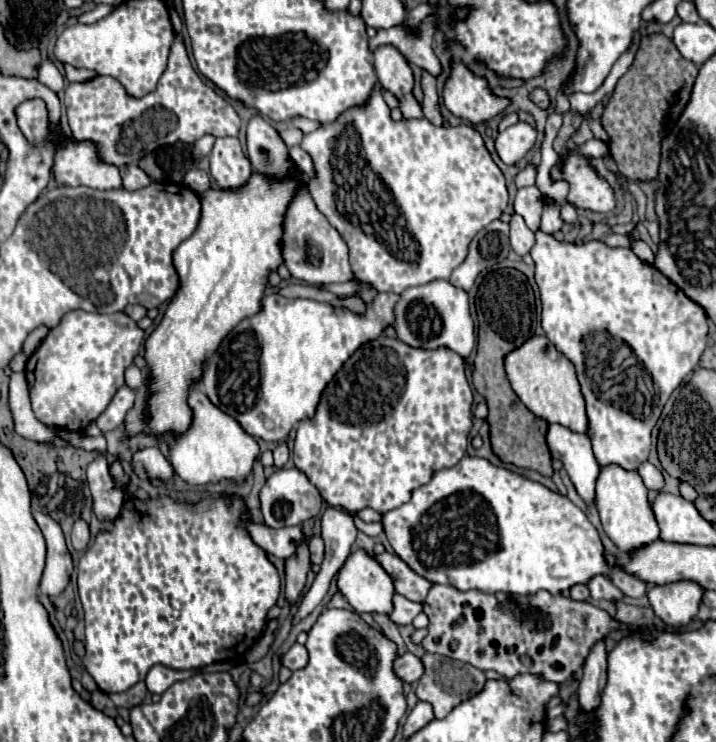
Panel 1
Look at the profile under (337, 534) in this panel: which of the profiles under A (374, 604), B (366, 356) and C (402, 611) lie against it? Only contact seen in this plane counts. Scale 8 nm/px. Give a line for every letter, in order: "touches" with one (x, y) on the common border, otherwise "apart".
A: touches (344, 561)
B: touches (340, 508)
C: apart

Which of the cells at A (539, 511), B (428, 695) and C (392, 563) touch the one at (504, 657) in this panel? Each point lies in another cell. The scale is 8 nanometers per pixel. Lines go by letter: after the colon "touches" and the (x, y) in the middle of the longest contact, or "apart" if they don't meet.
A: touches (497, 592)
B: touches (456, 659)
C: touches (427, 592)

